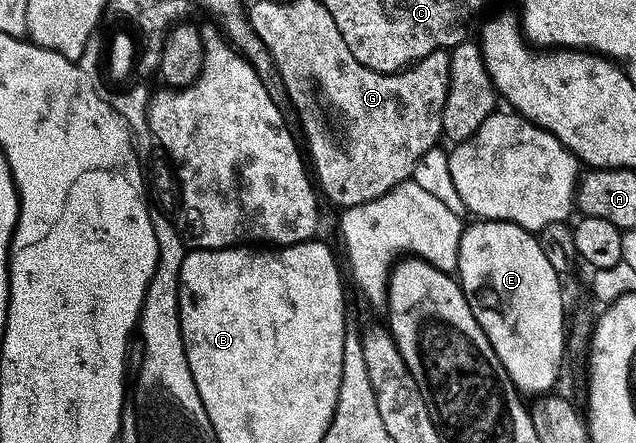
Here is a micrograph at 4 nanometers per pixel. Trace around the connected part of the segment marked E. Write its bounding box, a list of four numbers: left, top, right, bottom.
[457,219,565,395]

